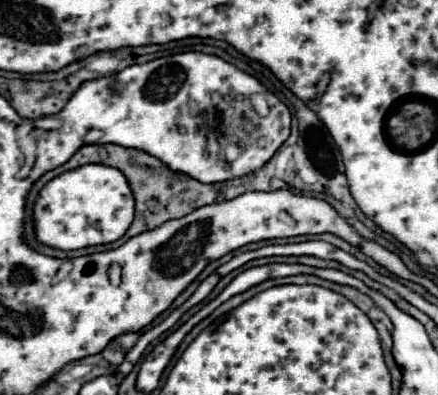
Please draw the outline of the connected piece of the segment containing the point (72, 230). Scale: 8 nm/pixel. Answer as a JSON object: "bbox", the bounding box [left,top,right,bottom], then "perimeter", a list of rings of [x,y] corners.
{"bbox":[34,164,134,250],"perimeter":[[[86,164],[60,174],[42,188],[34,204],[34,218],[38,240],[52,248],[78,250],[108,244],[118,240],[132,224],[134,196],[120,170],[102,164]]]}

